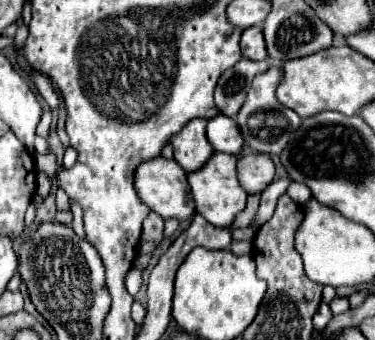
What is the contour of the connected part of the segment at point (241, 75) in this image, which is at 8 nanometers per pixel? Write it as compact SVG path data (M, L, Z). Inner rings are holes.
M244 57L234 67L226 69L214 89L214 101L218 111L228 117L234 117L246 99L254 75L266 69L266 61L248 61Z

